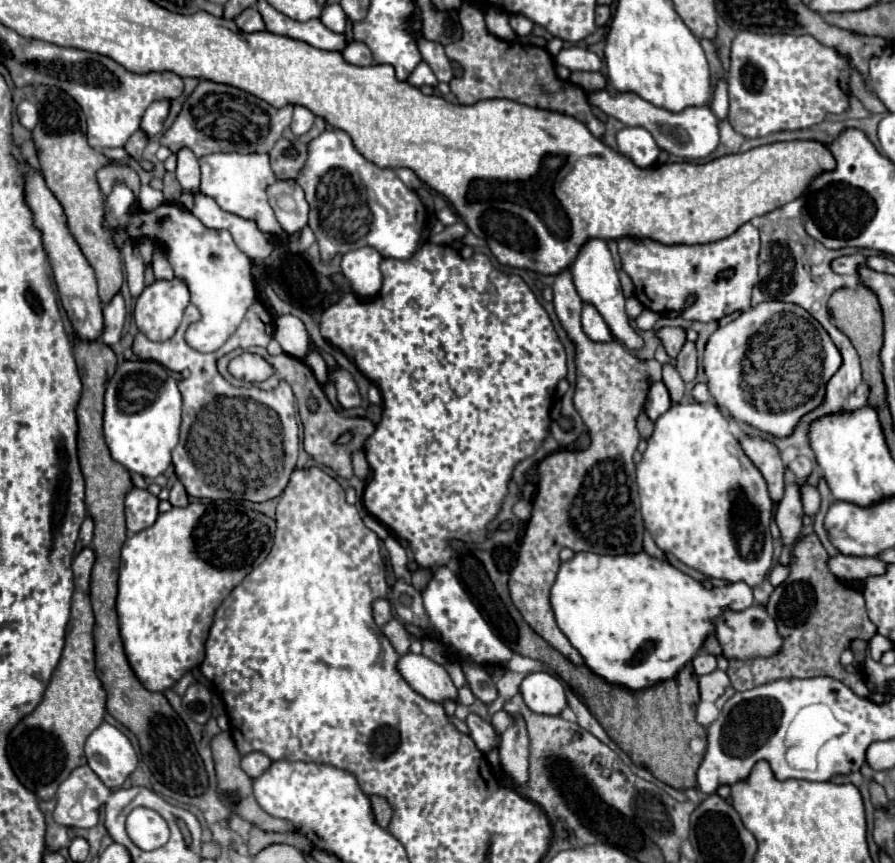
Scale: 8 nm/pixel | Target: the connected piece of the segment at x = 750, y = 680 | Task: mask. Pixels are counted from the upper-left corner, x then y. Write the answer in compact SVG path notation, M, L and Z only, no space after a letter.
M815 533L805 535L795 543L789 563L789 577L785 583L775 587L773 595L767 601L767 613L779 627L783 649L765 659L731 659L727 675L735 691L747 691L775 679L827 675L843 681L857 695L869 697L865 681L857 675L847 673L839 663L839 655L849 647L853 639L869 641L877 633L877 627L867 617L863 595L855 589L845 587L827 569L827 557L829 555L825 547Z

